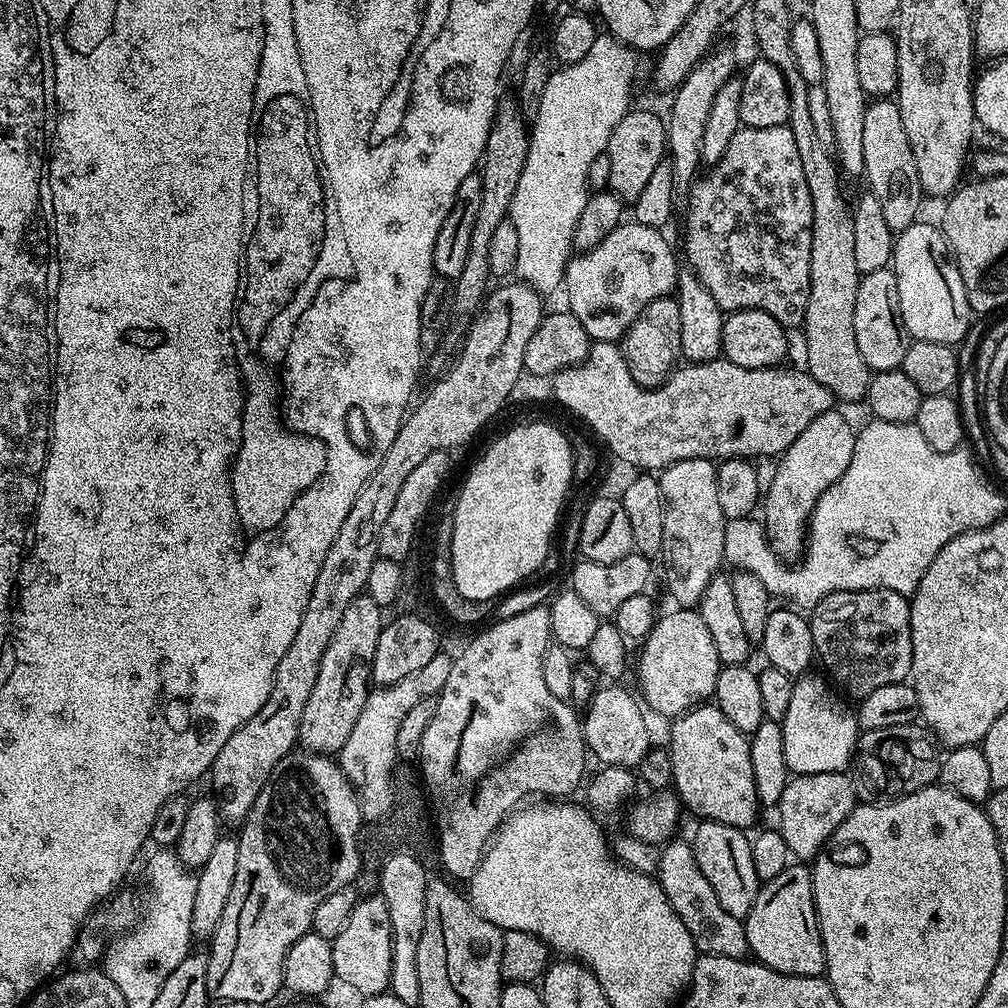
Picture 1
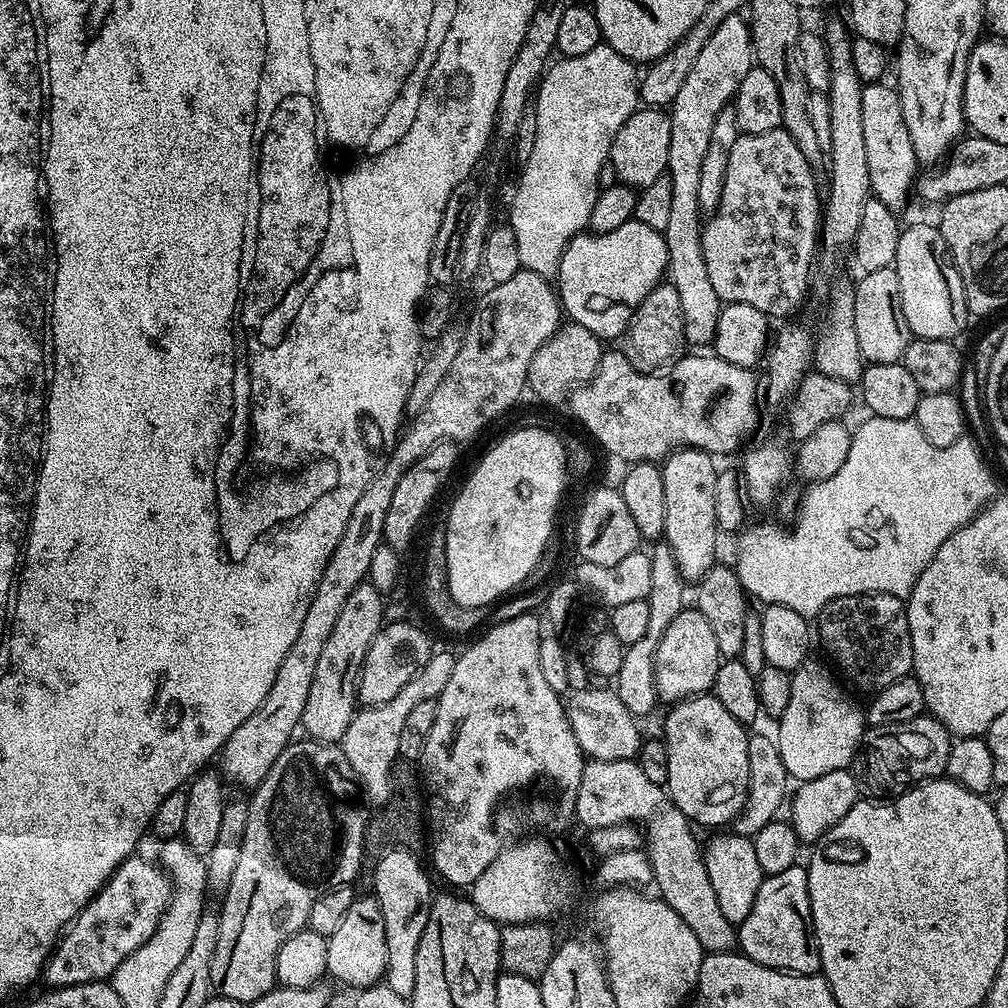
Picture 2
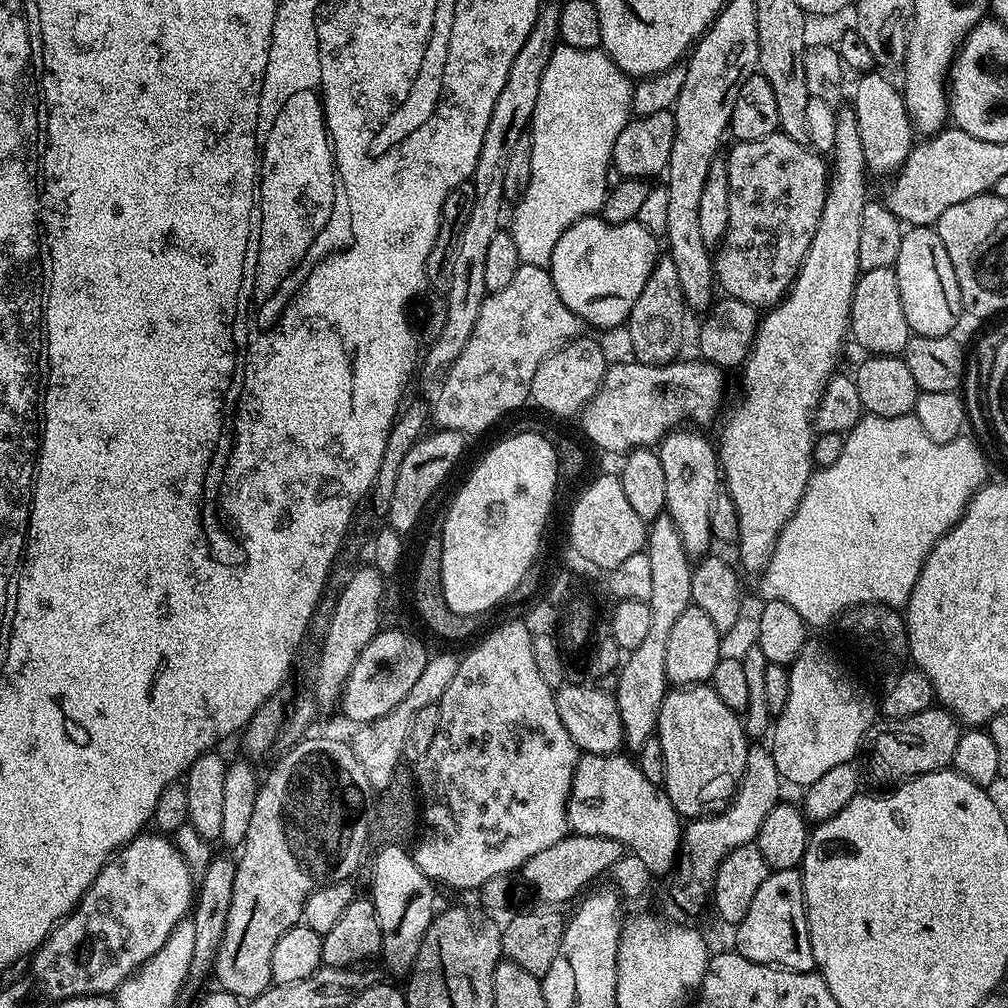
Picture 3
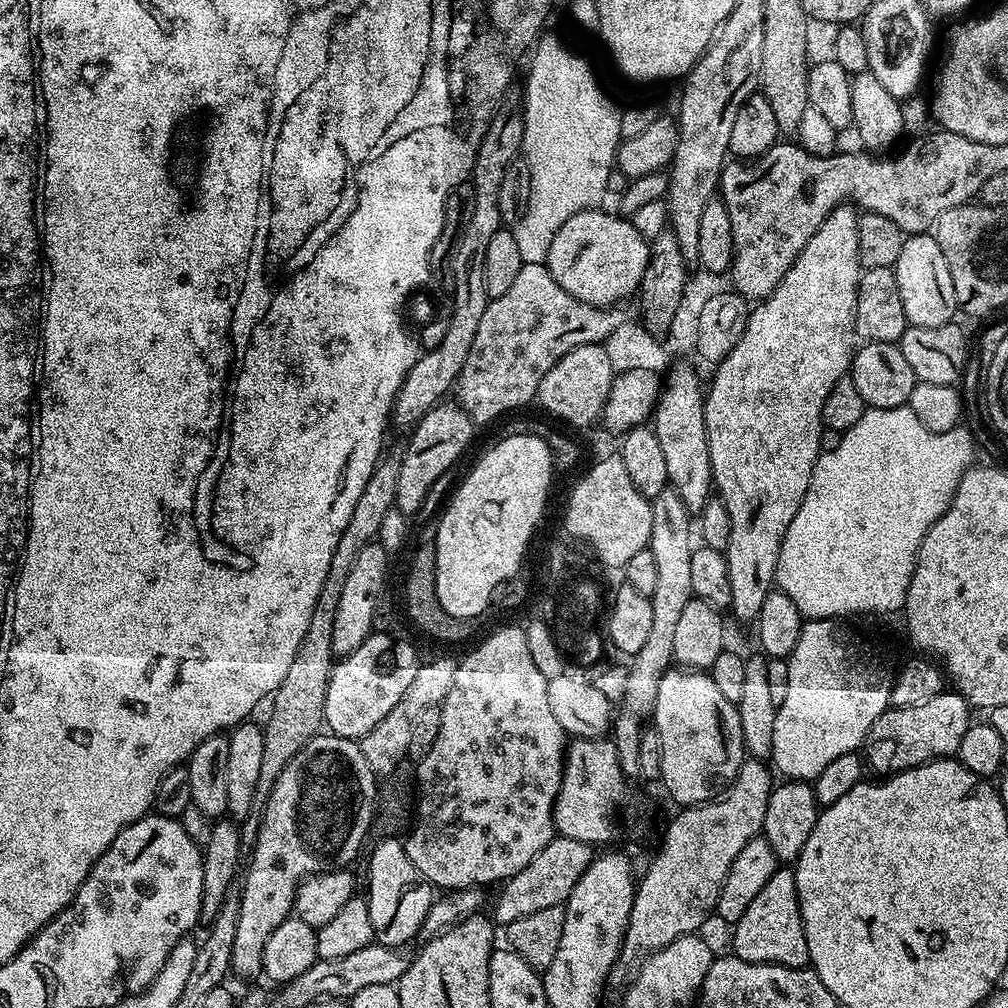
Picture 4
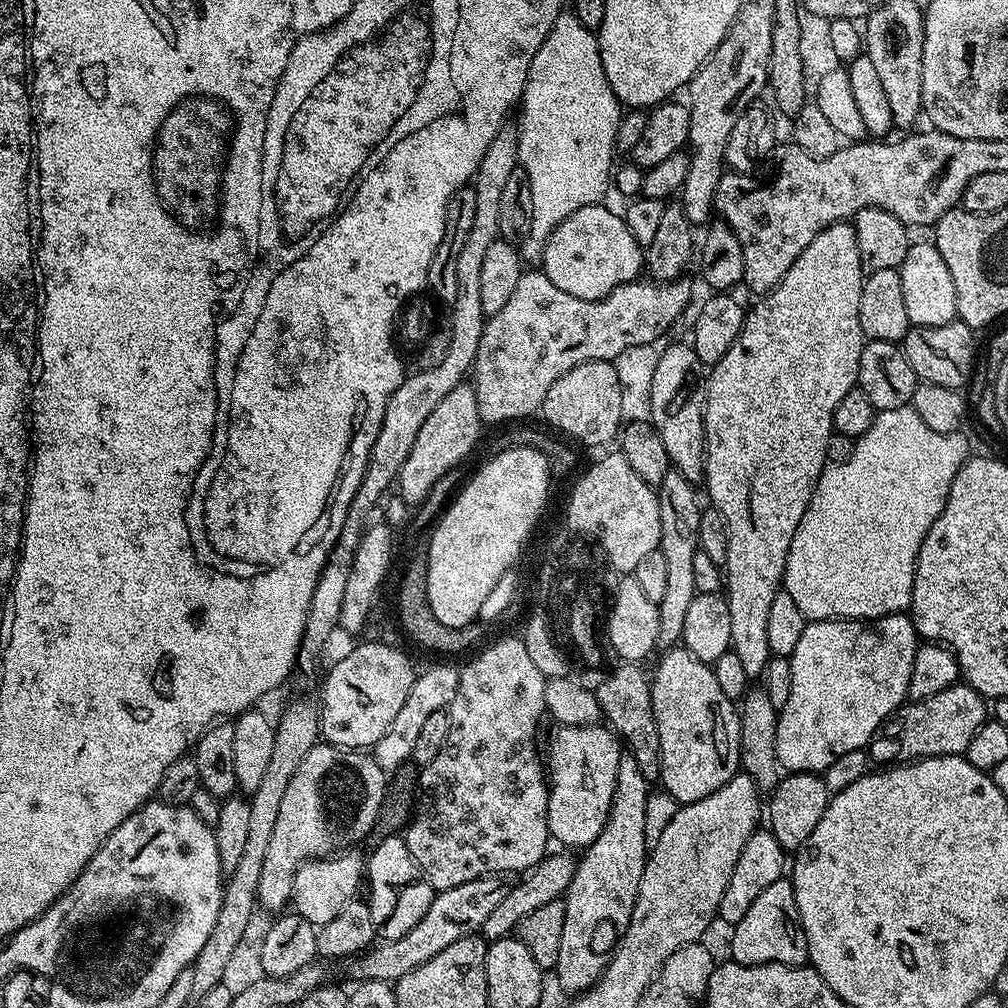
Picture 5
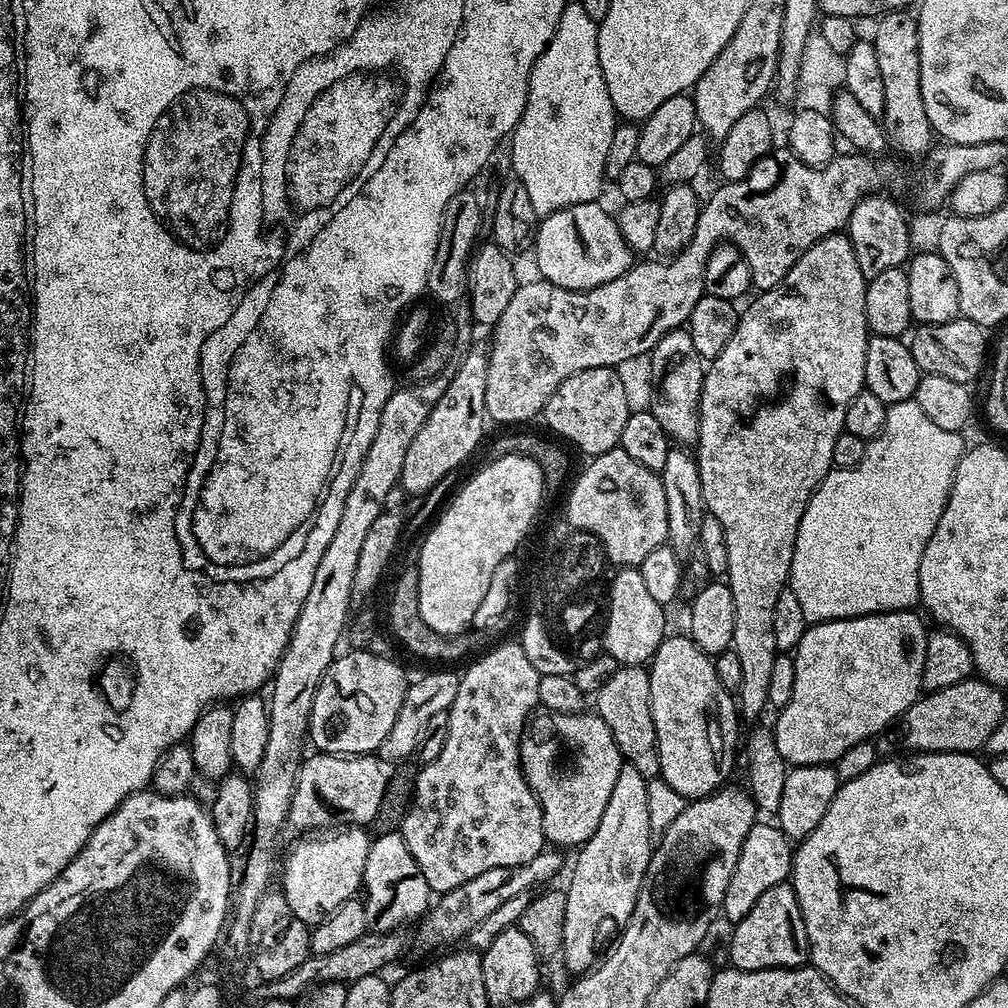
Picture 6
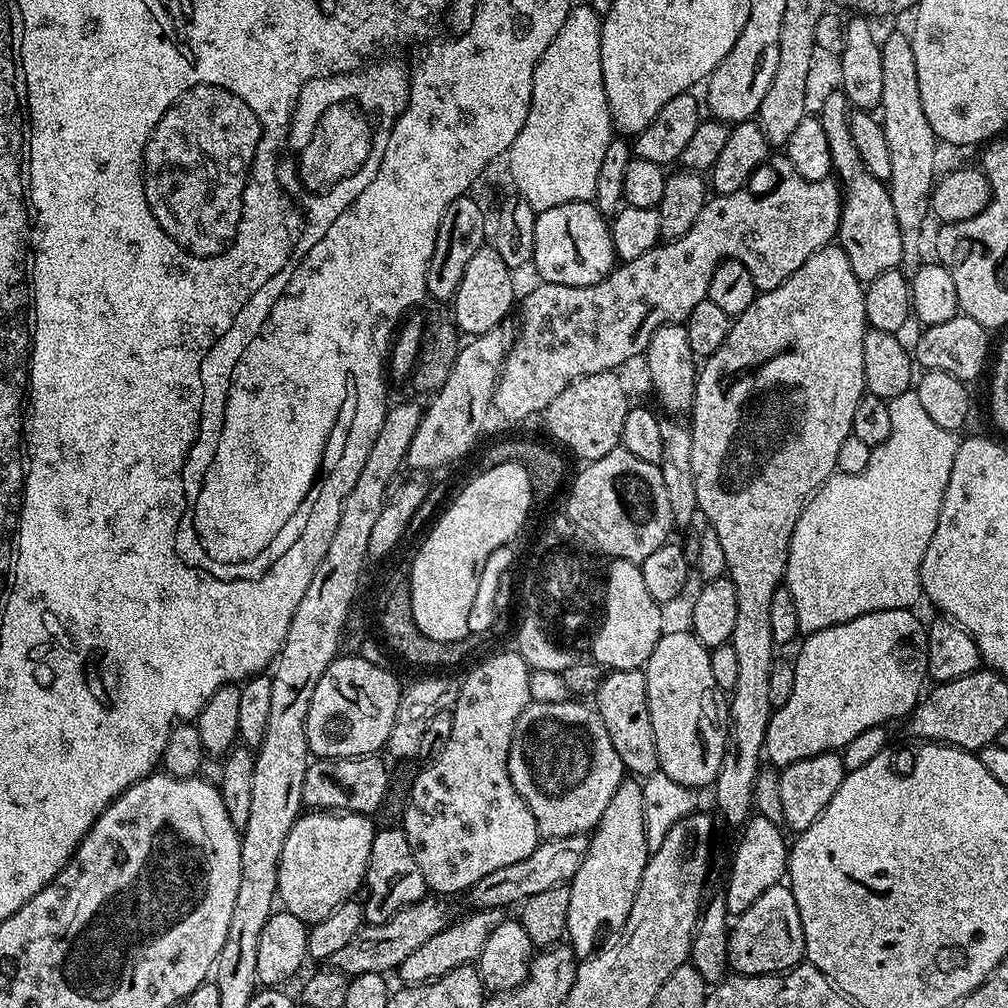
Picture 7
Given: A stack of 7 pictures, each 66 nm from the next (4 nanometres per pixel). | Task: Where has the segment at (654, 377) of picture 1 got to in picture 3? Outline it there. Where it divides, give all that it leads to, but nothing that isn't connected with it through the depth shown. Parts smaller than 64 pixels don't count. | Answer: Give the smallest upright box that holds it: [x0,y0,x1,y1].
[626,258,686,364]

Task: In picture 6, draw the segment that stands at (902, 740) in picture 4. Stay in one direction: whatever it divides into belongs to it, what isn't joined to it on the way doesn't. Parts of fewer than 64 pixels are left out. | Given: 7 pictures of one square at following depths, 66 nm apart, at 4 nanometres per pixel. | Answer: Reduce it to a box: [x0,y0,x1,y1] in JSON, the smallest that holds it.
[898,678,1006,752]

